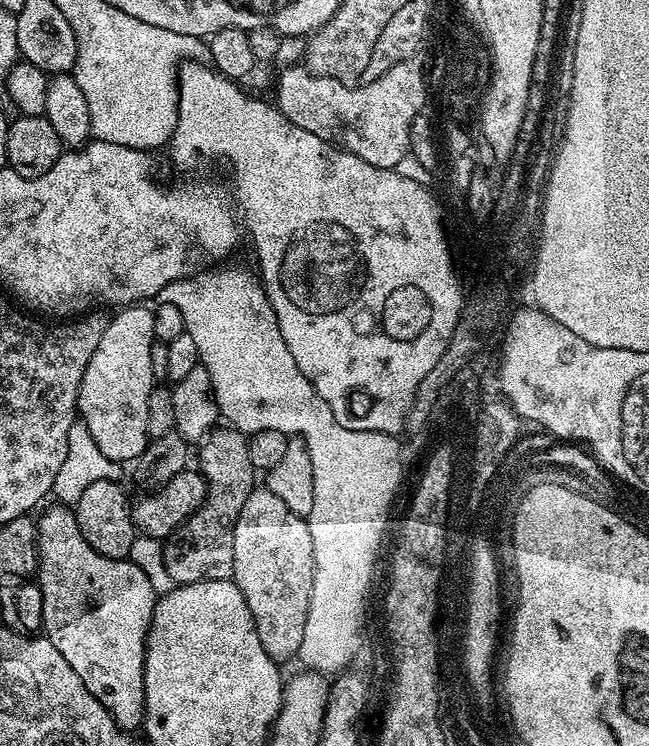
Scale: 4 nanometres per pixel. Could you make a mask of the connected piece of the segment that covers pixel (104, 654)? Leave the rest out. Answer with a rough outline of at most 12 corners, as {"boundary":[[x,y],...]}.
{"boundary":[[36,520],[43,635],[125,730],[144,723],[158,593]]}

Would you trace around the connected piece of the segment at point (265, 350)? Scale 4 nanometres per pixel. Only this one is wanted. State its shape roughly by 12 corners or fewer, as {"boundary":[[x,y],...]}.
{"boundary":[[255,275],[175,280],[220,415],[310,454],[298,657],[356,648],[399,439],[338,426]]}

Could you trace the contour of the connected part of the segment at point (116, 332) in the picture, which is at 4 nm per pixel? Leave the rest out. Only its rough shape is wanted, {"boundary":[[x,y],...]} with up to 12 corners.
{"boundary":[[147,307],[109,319],[76,411],[106,458],[136,462],[154,387]]}

